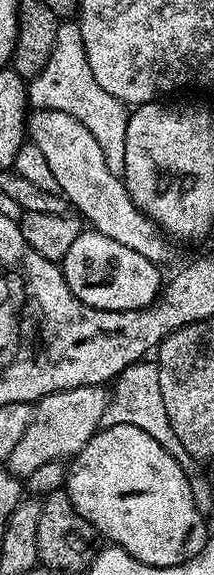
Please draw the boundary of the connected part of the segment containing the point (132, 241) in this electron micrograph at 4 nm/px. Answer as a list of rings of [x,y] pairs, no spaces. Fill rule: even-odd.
[[[34,108],[27,117],[27,137],[47,158],[61,196],[72,208],[74,205],[78,209],[74,210],[88,224],[89,221],[93,224],[90,226],[96,232],[107,235],[107,239],[115,239],[115,243],[123,243],[123,247],[131,247],[131,251],[139,251],[143,259],[158,263],[168,259],[170,242],[156,223],[139,207],[135,207],[125,190],[124,180],[113,173],[111,167],[107,167],[103,151],[99,148],[99,143],[95,143],[95,135],[91,135],[91,131],[87,131],[79,119],[67,115],[65,111]]]

